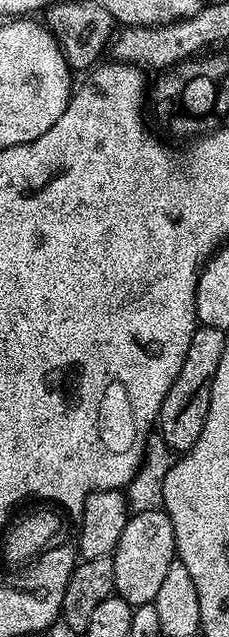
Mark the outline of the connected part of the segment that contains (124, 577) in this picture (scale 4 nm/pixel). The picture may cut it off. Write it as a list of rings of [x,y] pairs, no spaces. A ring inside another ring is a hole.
[[[155,508],[128,515],[127,525],[121,530],[121,538],[113,553],[115,592],[133,606],[154,602],[157,590],[175,559],[175,531],[166,511]]]

